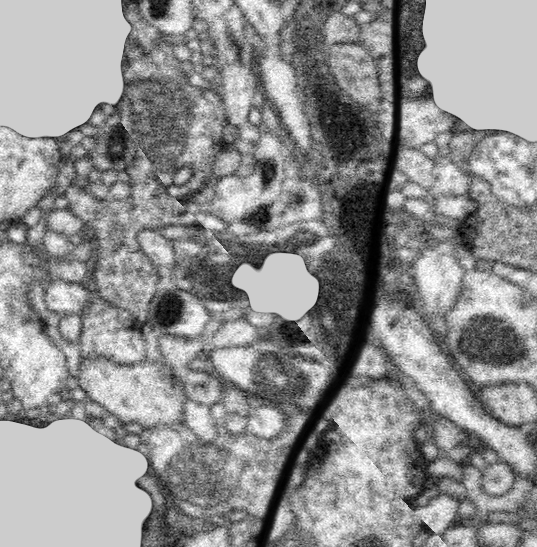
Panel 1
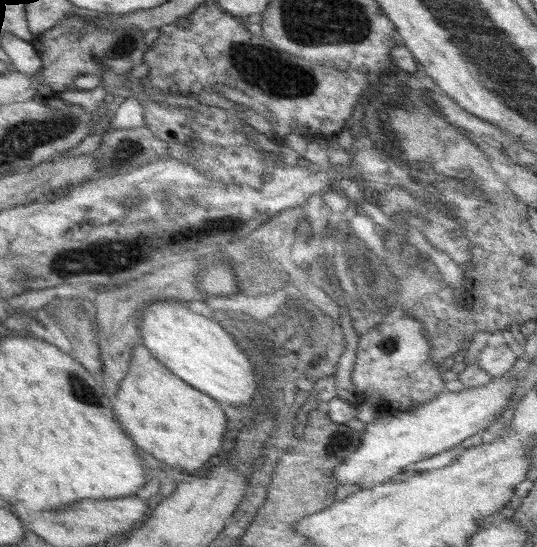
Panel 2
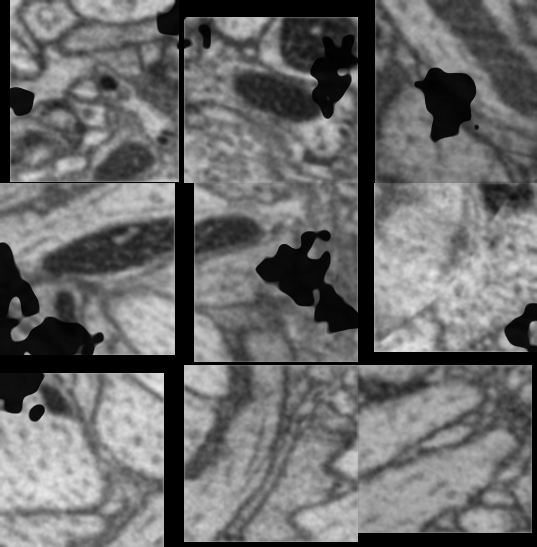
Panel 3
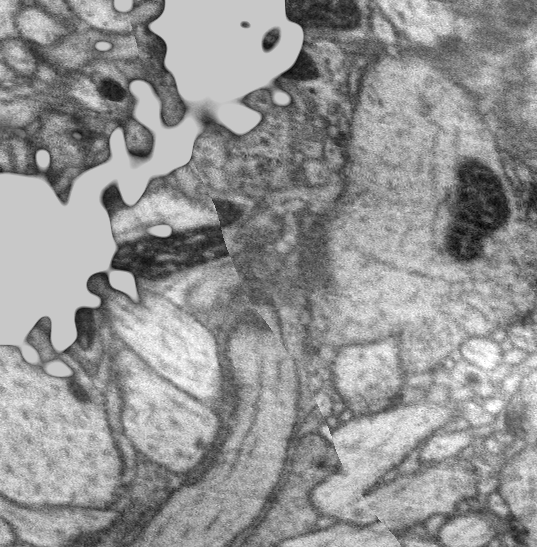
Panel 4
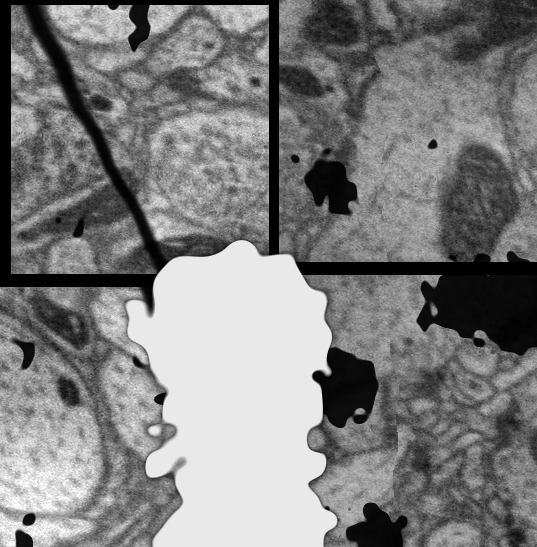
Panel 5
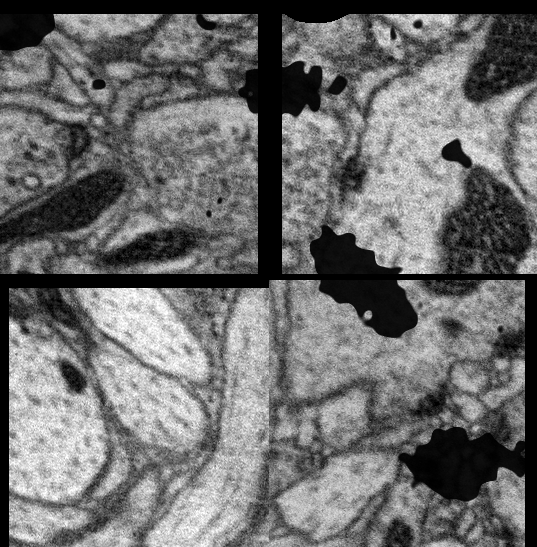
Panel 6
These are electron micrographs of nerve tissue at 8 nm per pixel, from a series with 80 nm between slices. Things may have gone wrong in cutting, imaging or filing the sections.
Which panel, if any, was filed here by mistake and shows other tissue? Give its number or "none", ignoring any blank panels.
1

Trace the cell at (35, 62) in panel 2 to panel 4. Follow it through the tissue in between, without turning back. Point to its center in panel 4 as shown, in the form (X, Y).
(22, 58)

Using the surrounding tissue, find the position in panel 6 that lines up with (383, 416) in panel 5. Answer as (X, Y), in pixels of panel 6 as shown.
(379, 405)

